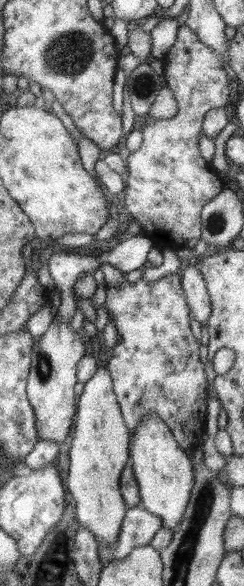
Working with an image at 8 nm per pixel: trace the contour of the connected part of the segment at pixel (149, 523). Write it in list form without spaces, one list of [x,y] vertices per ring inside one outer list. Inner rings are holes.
[[[128,509],[120,528],[120,541],[115,544],[115,552],[108,553],[103,544],[98,546],[102,566],[114,563],[114,560],[123,560],[135,548],[149,545],[161,527],[162,520],[146,509]]]

